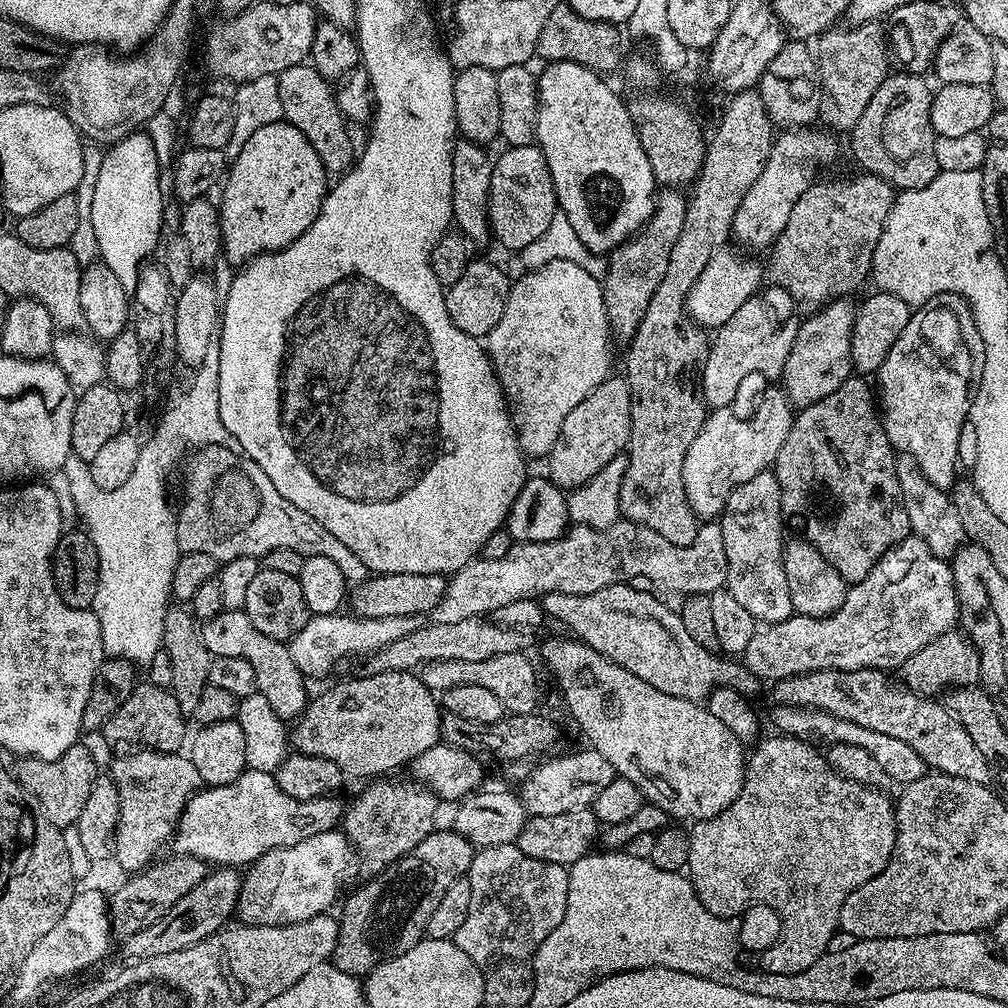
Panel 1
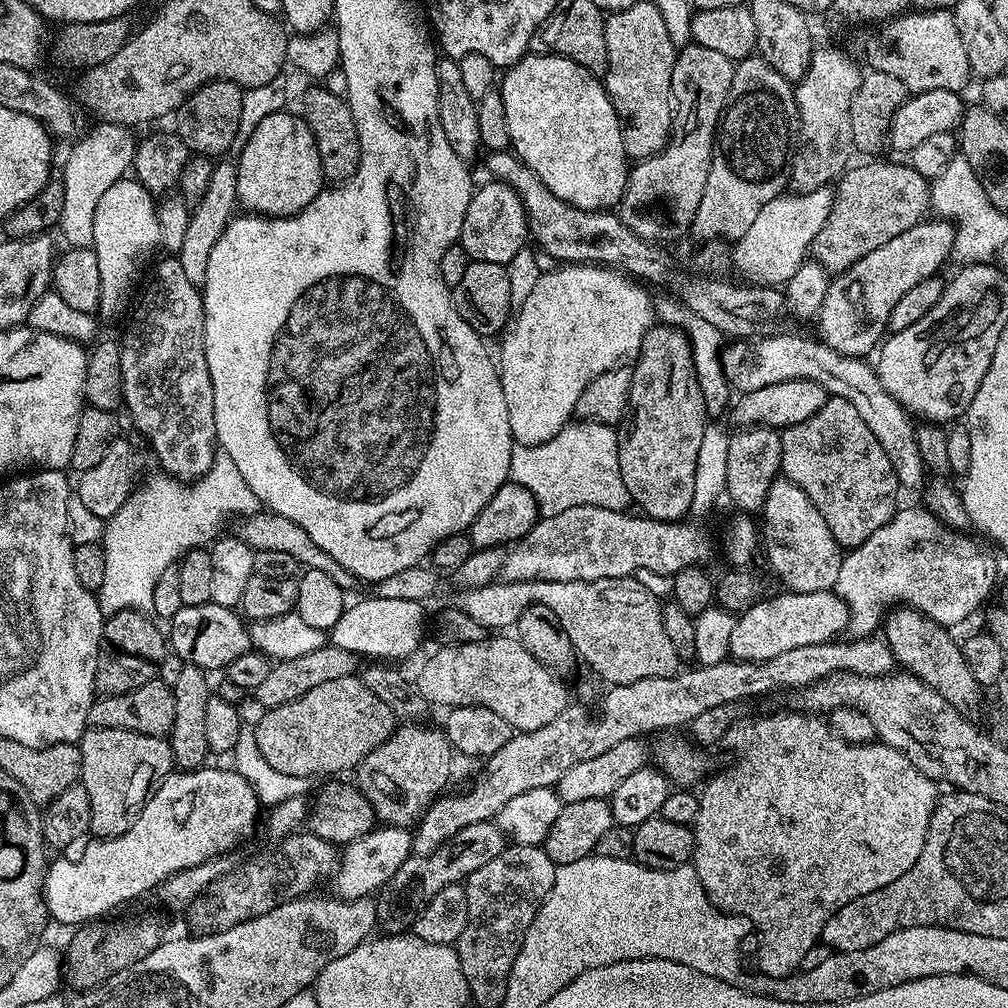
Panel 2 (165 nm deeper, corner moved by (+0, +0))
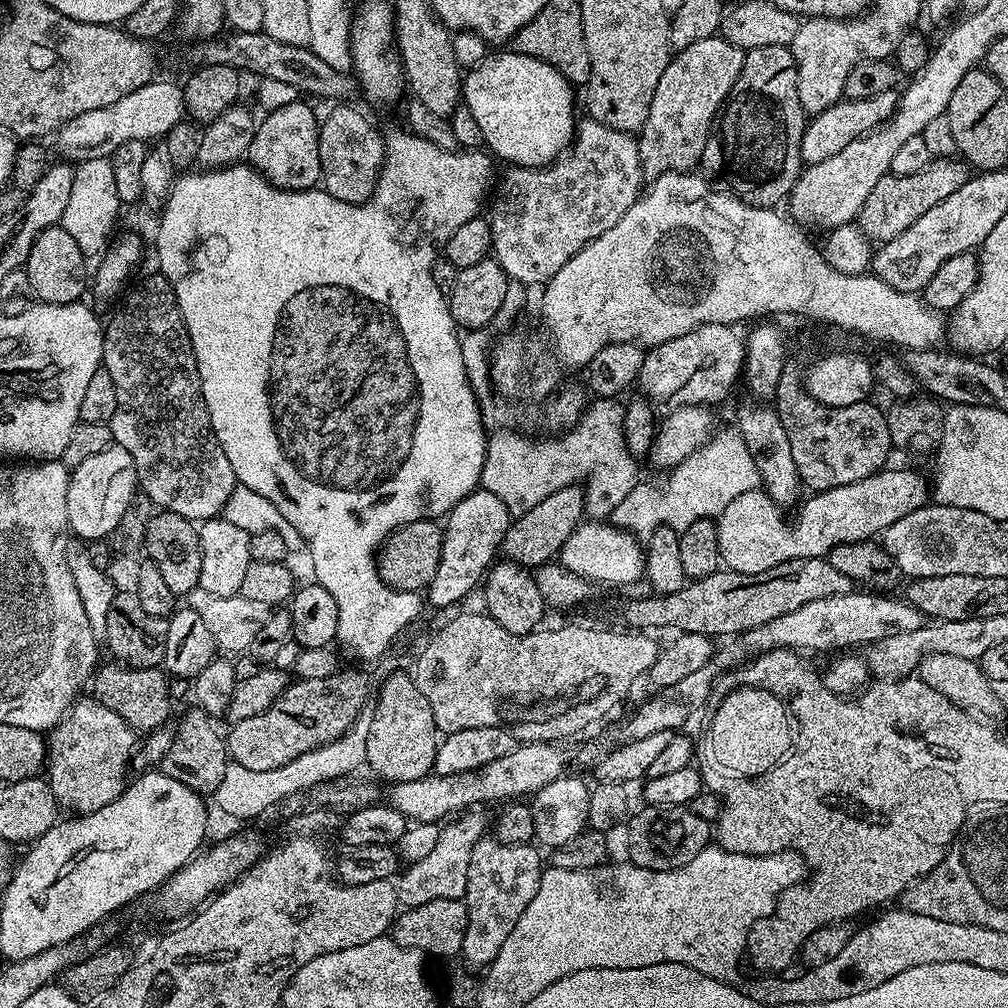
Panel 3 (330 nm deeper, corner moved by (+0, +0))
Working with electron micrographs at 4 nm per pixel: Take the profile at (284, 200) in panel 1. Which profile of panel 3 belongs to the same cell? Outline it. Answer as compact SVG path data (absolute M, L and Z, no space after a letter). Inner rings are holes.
M297 98L286 106L278 106L278 110L267 113L257 123L254 142L250 142L250 150L246 157L247 163L255 168L261 176L275 186L287 192L306 192L315 189L321 183L320 155L318 154L318 142L320 141L321 121L316 120L316 112L308 104L303 104L303 99Z

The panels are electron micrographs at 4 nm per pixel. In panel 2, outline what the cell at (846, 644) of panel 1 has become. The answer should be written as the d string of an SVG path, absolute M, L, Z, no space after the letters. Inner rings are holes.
M917 506L917 508L904 508L901 507L893 516L890 518L890 522L886 522L886 526L878 526L878 530L874 530L874 534L870 534L870 538L866 538L866 542L862 542L857 548L851 549L845 555L844 561L842 562L842 570L838 570L838 582L835 586L835 593L837 596L841 596L846 602L848 607L848 626L847 631L856 638L868 638L873 635L872 632L881 627L882 621L886 613L893 606L907 606L910 608L917 608L922 614L926 614L934 622L943 624L945 626L953 626L952 624L960 624L964 619L967 618L971 612L976 612L980 608L980 603L987 598L988 595L993 595L994 589L998 584L998 575L996 576L996 560L992 557L992 552L987 548L987 543L979 544L974 537L968 536L967 531L959 528L951 528L946 526L939 518L932 512L928 511L923 506Z

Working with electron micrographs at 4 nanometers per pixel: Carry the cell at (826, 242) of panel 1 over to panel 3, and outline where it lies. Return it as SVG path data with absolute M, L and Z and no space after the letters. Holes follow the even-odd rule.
M934 158L926 166L926 170L918 170L918 174L883 176L878 186L870 190L866 202L862 202L858 217L860 228L872 242L896 239L914 222L918 222L918 218L922 218L922 214L926 214L930 206L946 202L946 198L950 198L950 194L954 194L954 190L958 190L958 186L962 186L969 178L969 165L960 158Z

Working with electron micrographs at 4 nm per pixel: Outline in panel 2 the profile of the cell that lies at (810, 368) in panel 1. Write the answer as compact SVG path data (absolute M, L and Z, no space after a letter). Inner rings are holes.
M939 218L925 219L909 230L904 230L895 238L890 238L883 246L878 246L865 257L854 262L844 272L837 273L830 281L827 288L826 297L822 300L822 306L814 317L814 325L820 333L819 339L826 346L838 350L838 354L847 356L867 357L868 351L875 349L877 345L885 339L888 332L888 322L890 320L890 310L894 310L894 305L906 294L911 287L922 282L922 278L930 278L937 275L940 267L947 262L948 256L953 255L952 247L956 237L955 227L949 221Z

